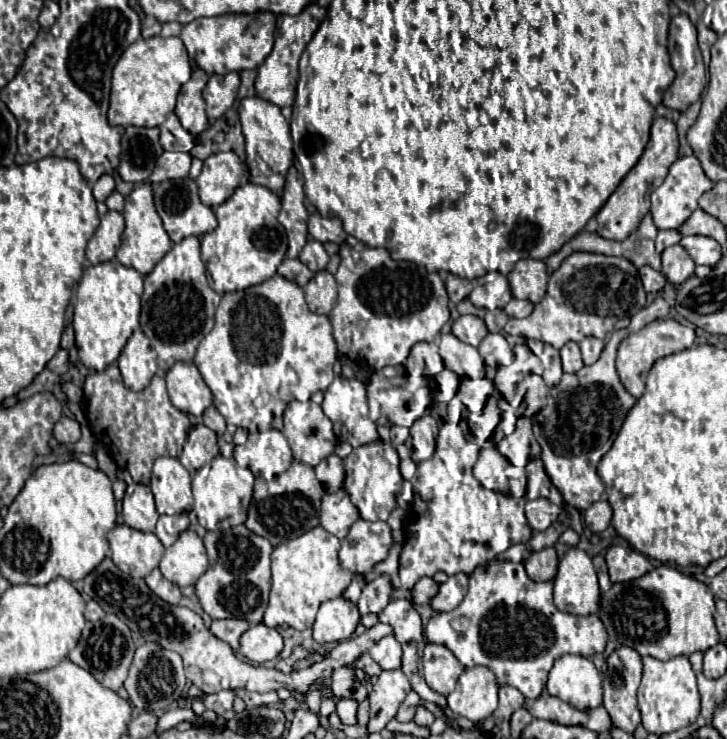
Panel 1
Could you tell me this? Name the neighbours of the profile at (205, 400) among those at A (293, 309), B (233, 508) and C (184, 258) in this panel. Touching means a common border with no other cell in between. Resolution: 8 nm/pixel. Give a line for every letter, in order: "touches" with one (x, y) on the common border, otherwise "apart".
A: touches (204, 381)
B: apart
C: touches (177, 361)

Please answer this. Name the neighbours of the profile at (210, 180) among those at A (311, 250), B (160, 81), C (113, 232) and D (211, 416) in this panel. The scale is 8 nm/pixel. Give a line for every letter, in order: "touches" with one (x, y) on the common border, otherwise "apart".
A: apart
B: apart
C: apart
D: apart

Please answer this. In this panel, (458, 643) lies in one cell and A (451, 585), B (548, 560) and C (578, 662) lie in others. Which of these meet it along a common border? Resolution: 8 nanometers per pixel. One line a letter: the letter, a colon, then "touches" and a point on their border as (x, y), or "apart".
A: touches (460, 602)
B: touches (533, 579)
C: touches (559, 657)

